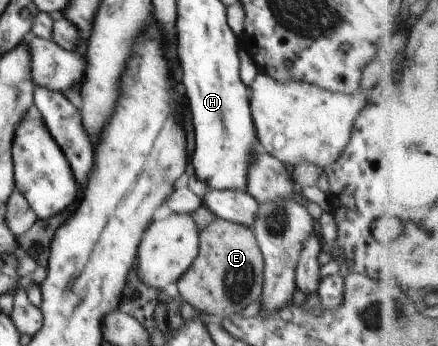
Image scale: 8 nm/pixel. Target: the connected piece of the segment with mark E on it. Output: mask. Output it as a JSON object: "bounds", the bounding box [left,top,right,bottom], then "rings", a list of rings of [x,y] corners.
{"bounds":[178,218,264,318],"rings":[[[221,218],[214,219],[206,228],[199,233],[199,253],[186,270],[178,279],[178,292],[183,302],[188,302],[193,308],[204,315],[228,318],[232,314],[241,313],[247,306],[258,302],[262,296],[264,282],[264,256],[253,230],[229,220]]]}

